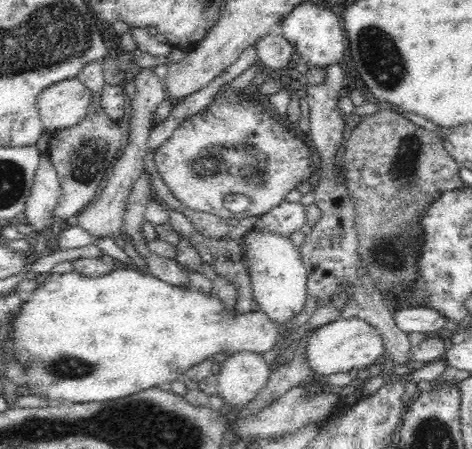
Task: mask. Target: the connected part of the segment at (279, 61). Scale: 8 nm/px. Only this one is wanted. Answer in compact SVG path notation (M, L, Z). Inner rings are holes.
M267 33L262 38L254 42L253 46L256 47L256 52L258 55L257 60L260 63L261 67L269 66L274 70L282 70L284 67L286 67L286 69L292 68L292 71L294 72L294 68L288 64L290 64L290 60L298 59L297 52L295 50L295 47L289 42L286 37L282 35L282 33L274 35L272 35L272 33Z

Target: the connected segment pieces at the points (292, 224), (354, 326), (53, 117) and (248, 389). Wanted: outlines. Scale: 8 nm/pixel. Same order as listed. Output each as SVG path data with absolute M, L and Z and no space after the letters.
M284 201L266 215L262 215L254 225L254 231L268 231L289 237L292 232L305 224L305 206L299 202Z
M338 318L334 322L315 328L307 338L305 355L311 368L311 379L330 376L338 372L358 371L377 362L385 351L380 333L366 320L359 318Z
M77 77L62 80L43 90L36 106L44 131L50 135L80 124L86 117L94 92Z
M245 350L236 352L232 356L227 356L221 364L221 369L217 374L217 395L226 403L226 410L230 412L251 402L258 395L258 392L266 386L270 375L270 364L264 361L261 353L246 352Z

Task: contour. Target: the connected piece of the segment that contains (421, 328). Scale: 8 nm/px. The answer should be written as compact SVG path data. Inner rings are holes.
M427 306L400 307L393 314L396 326L408 334L408 332L423 332L428 335L444 334L444 326L449 321L437 310Z

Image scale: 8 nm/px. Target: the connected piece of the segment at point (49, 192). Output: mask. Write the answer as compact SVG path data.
M48 150L41 153L30 197L27 198L23 217L36 234L54 226L54 208L62 196L60 179L50 161Z

